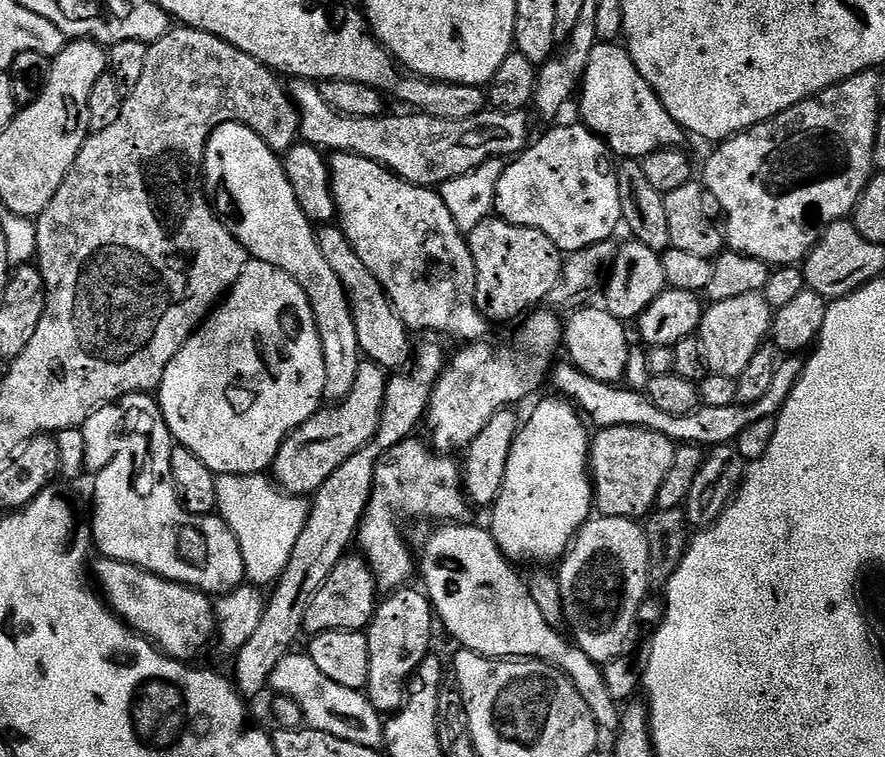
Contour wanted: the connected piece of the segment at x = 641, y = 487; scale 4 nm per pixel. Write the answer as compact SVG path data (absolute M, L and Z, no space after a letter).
M649 428L599 429L590 440L590 476L594 481L594 504L599 515L635 521L647 517L657 507L659 491L674 466L676 450L677 445L669 436Z

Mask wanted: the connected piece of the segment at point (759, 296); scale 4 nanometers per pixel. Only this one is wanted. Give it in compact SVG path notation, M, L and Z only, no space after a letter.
M751 292L729 301L712 304L700 323L698 340L704 348L708 370L715 376L739 379L755 358L762 340L771 333L773 309L763 293Z

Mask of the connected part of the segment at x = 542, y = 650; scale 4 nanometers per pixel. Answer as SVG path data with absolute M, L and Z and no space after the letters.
M448 522L437 527L440 529L429 534L421 556L420 553L418 556L420 575L422 574L426 584L424 588L439 623L441 620L449 634L458 642L457 645L488 659L538 659L552 663L574 681L575 688L590 708L597 727L604 732L608 730L611 734L617 733L622 712L605 684L601 667L582 650L575 650L570 642L569 645L561 638L555 627L548 625L533 600L529 585L513 569L515 567L496 544L491 531L487 527L471 528L470 525L468 522Z

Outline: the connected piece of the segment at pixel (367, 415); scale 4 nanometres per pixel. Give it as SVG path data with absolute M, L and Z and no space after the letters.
M361 363L358 378L346 399L335 406L321 407L305 424L288 433L270 469L275 483L292 496L308 498L315 494L326 478L346 462L346 458L365 448L375 438L380 428L388 381L389 377L380 365Z

